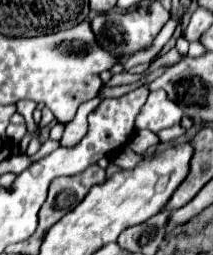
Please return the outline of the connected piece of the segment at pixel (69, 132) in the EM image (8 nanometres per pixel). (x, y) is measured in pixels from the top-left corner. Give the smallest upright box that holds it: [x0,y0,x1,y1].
[61,97,99,145]

